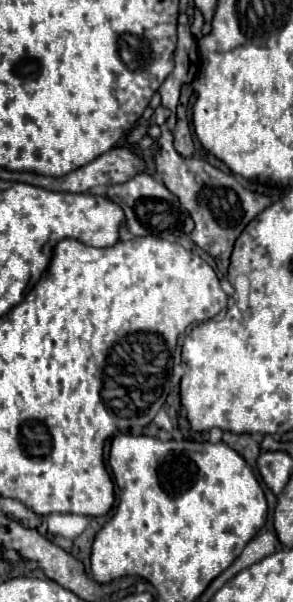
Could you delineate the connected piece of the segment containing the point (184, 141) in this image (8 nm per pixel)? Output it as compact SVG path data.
M180 106L180 116L178 116L176 130L174 130L174 146L182 156L192 156L194 154L194 142L192 142L192 134L190 134L190 126L188 126L184 106Z

